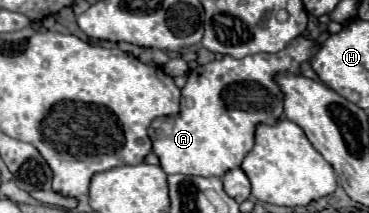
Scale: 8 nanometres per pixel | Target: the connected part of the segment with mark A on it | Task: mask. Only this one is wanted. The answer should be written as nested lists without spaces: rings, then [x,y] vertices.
[[[307,36],[291,40],[277,54],[253,54],[241,60],[223,56],[209,64],[191,70],[187,84],[181,94],[181,112],[179,118],[157,118],[149,126],[149,138],[153,142],[153,152],[161,160],[161,168],[167,174],[195,174],[195,176],[223,176],[227,170],[239,168],[243,158],[255,146],[255,130],[259,124],[277,124],[283,118],[283,90],[275,82],[275,76],[281,72],[301,74],[299,68],[303,62],[309,62],[319,50],[319,42]]]

